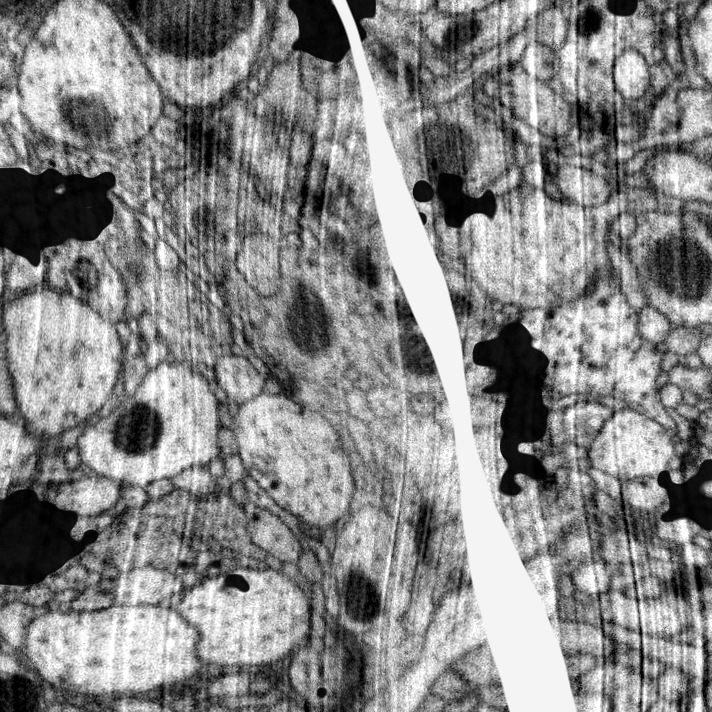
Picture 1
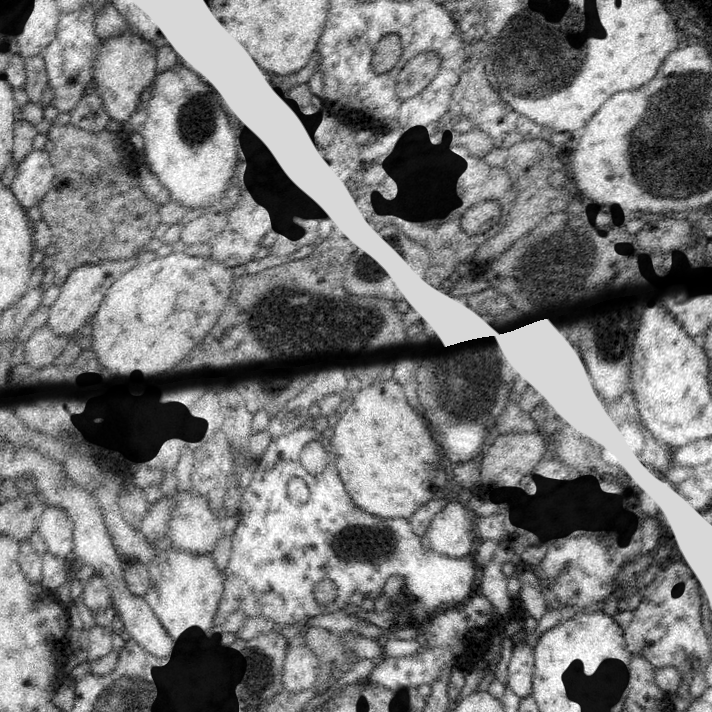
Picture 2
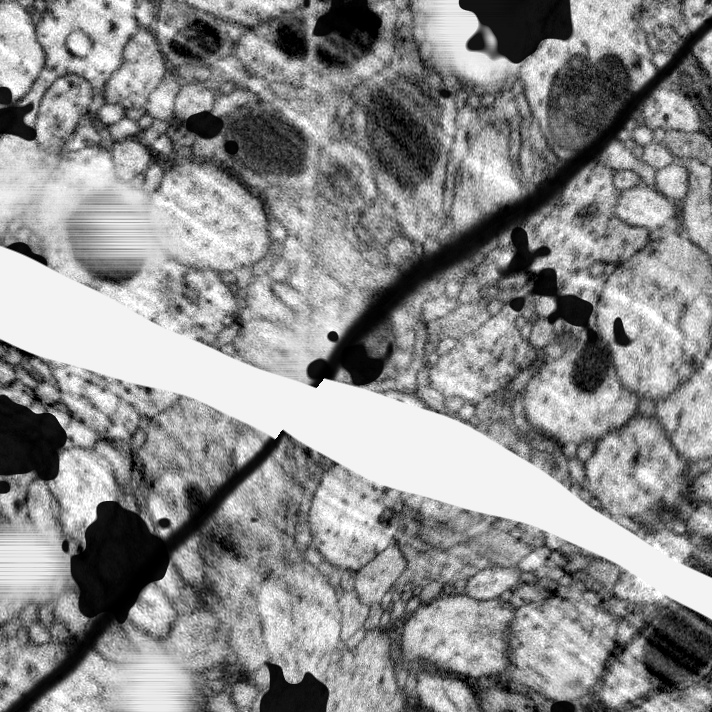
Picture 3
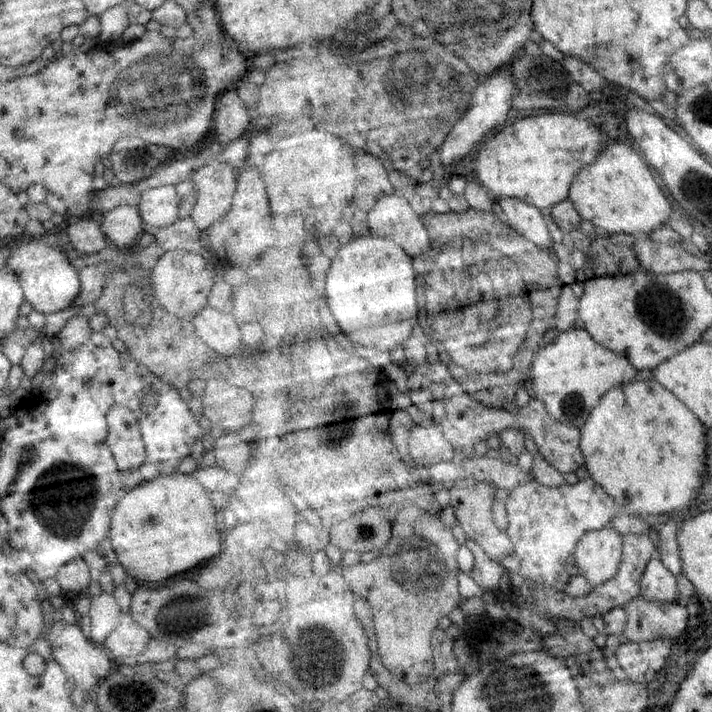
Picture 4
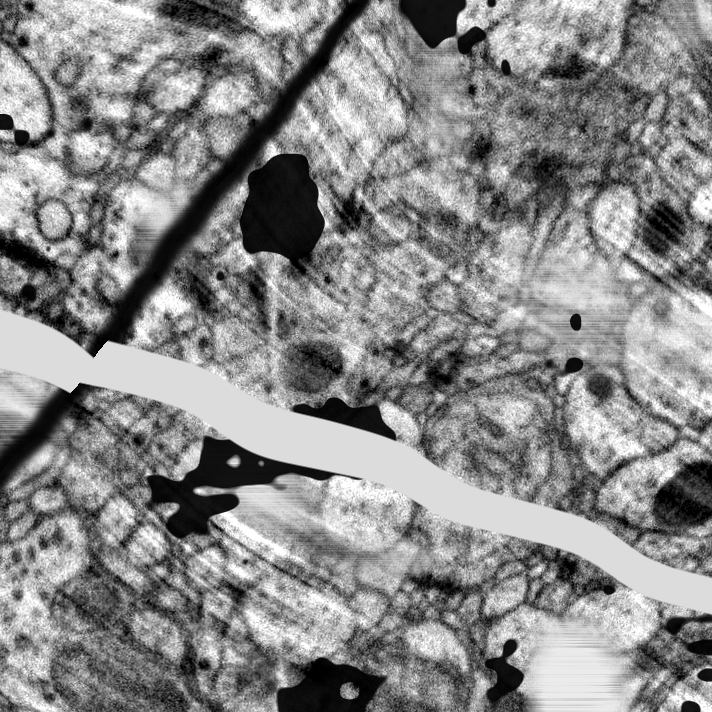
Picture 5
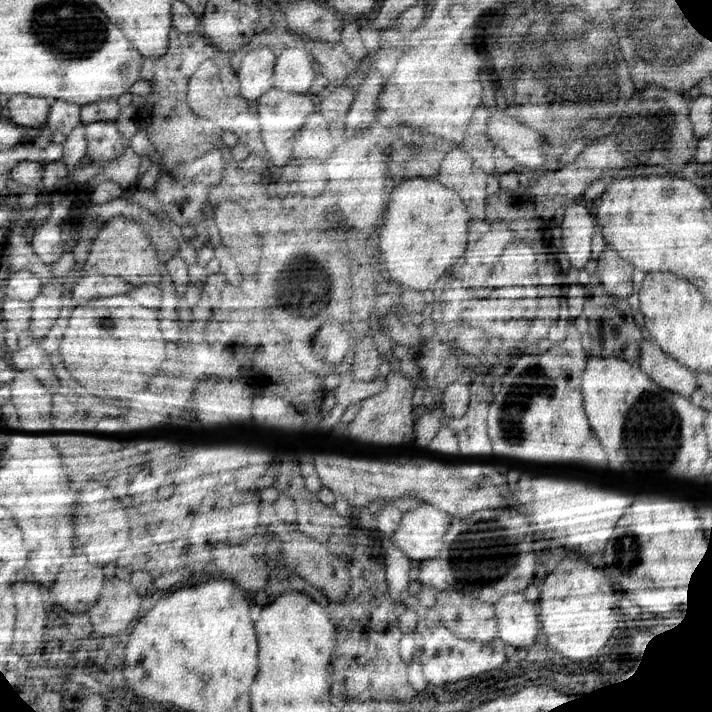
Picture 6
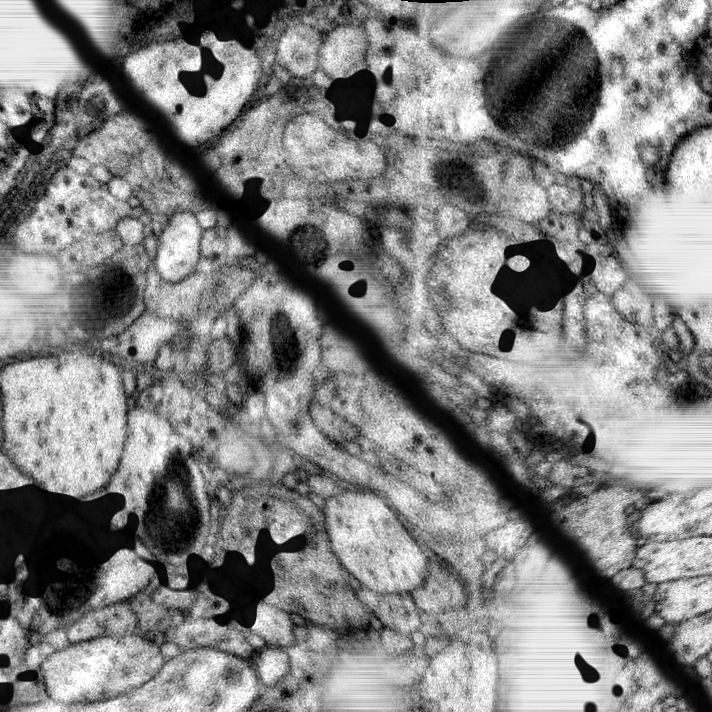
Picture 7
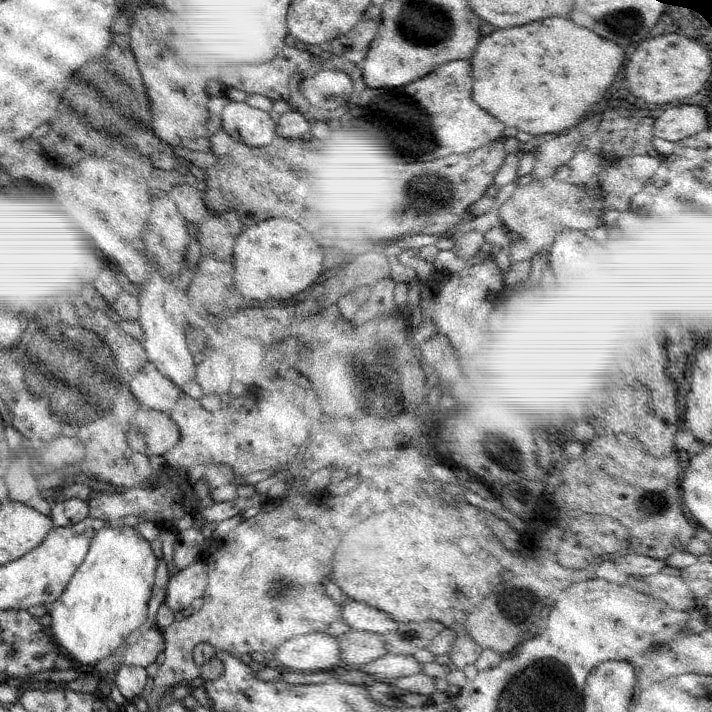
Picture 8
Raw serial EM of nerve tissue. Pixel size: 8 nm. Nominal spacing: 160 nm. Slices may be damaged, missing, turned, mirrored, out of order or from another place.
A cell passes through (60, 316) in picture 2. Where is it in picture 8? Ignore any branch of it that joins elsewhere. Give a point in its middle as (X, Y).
(215, 239)

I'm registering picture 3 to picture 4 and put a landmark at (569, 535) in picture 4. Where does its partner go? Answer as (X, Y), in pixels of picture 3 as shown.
(593, 221)

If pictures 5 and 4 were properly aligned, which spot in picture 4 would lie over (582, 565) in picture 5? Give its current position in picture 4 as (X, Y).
(587, 255)

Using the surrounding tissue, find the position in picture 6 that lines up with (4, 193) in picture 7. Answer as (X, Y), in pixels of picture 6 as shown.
(483, 708)

